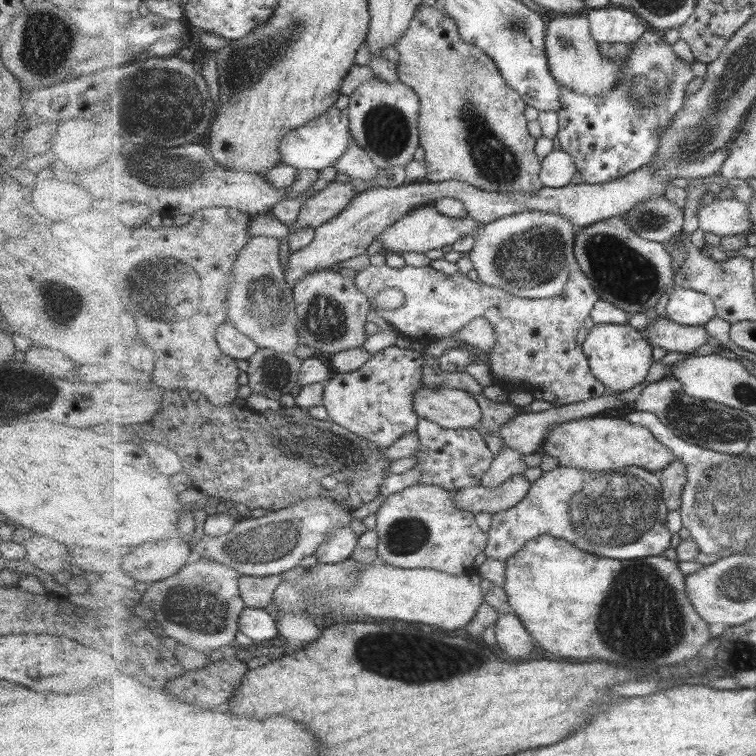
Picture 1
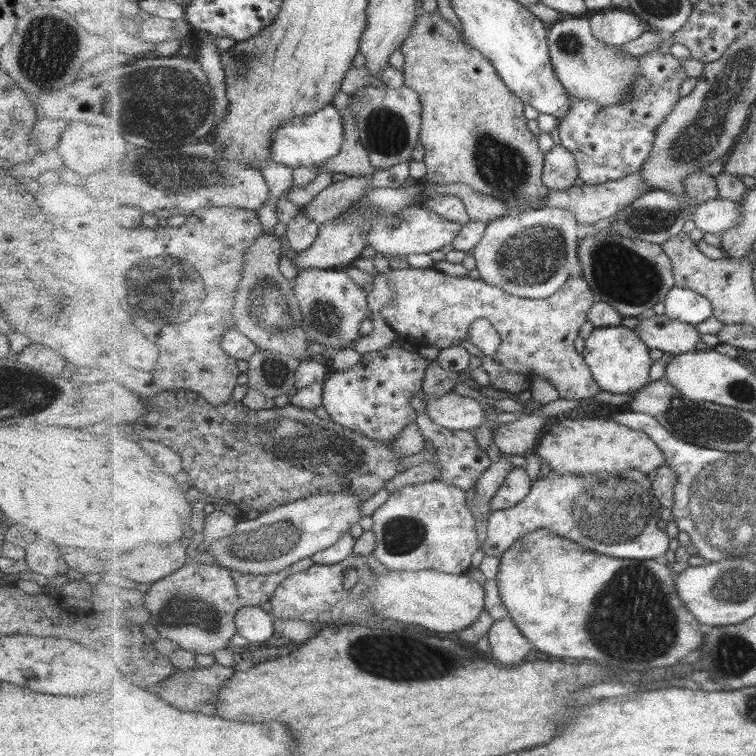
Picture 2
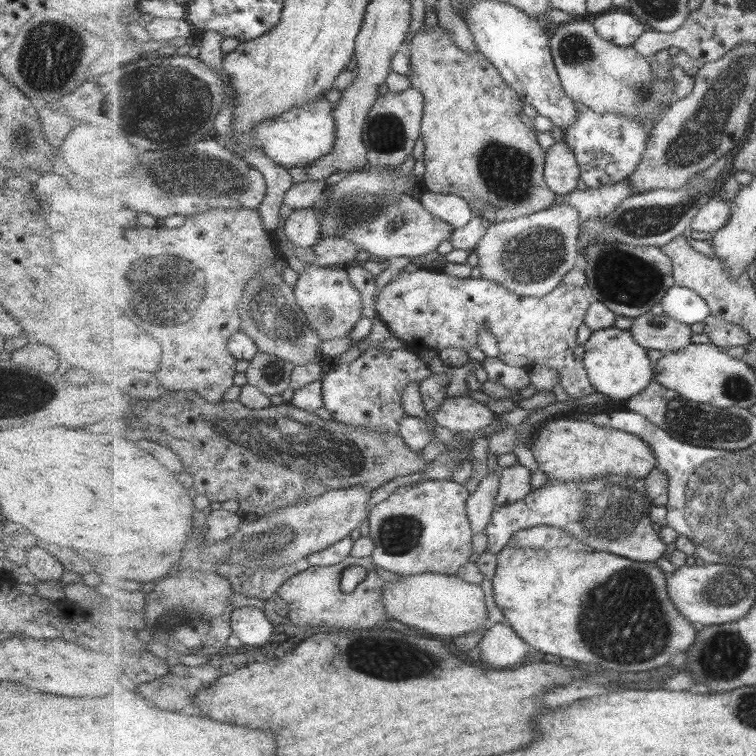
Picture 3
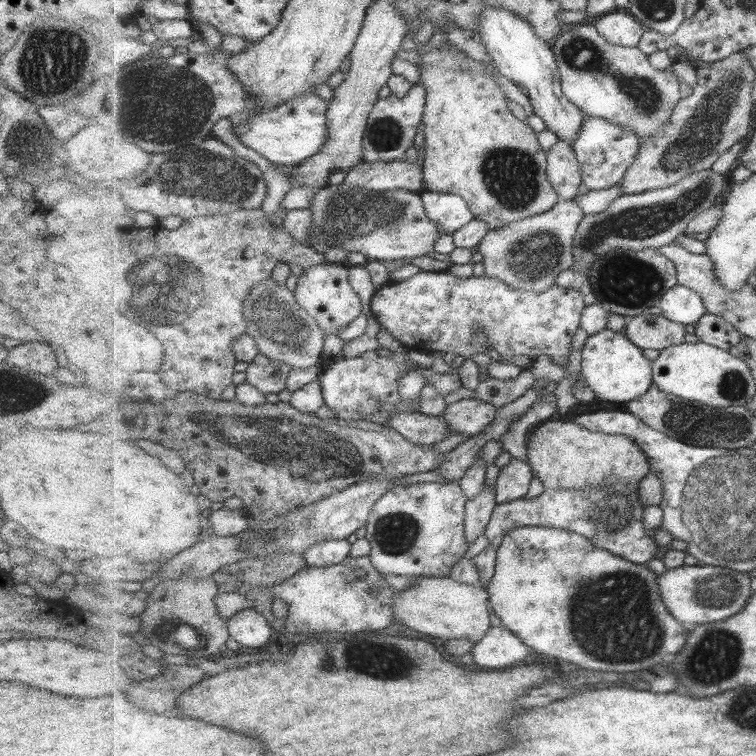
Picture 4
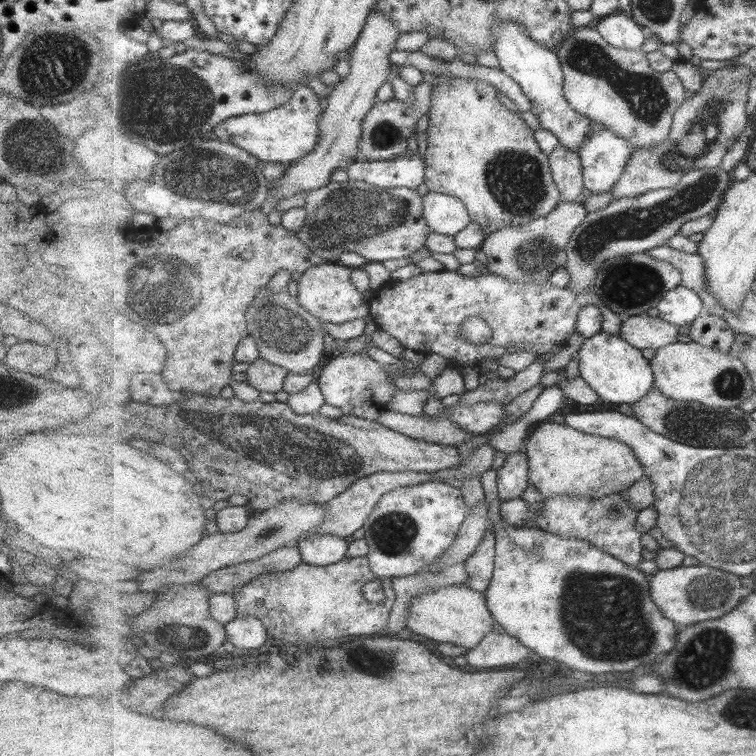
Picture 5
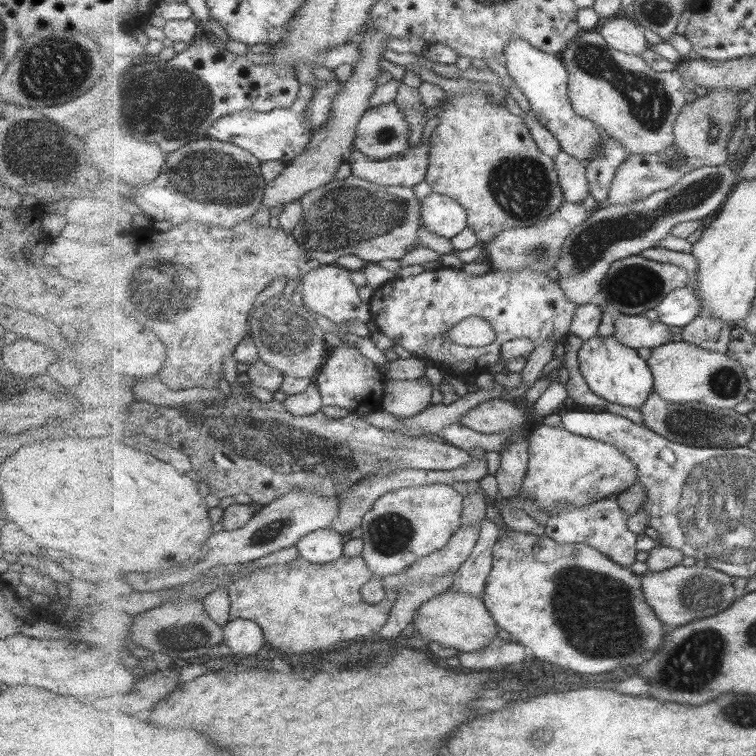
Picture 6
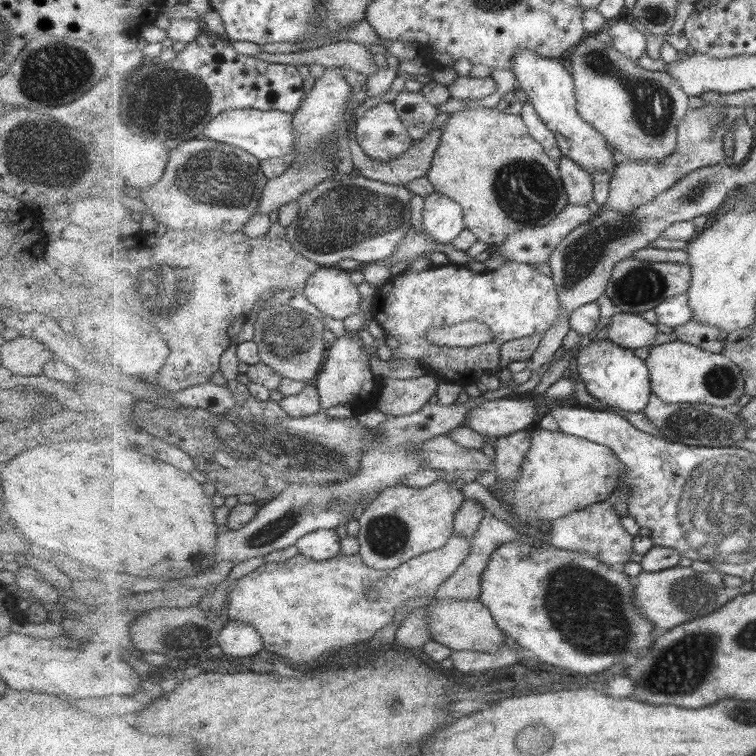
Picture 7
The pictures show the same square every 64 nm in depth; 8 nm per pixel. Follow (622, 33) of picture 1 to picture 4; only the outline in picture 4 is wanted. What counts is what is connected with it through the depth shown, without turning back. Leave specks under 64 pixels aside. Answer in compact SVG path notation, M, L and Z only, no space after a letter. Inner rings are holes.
M623 12L602 15L594 25L611 44L631 48L638 46L647 31L631 13Z

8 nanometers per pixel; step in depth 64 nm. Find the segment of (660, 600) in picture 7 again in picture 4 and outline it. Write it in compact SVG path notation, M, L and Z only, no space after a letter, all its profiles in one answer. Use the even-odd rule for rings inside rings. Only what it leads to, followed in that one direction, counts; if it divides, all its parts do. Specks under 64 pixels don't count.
M698 563L667 569L664 575L658 576L658 585L661 600L668 611L680 620L687 630L692 631L700 624L716 623L742 611L750 596L754 594L751 591L750 578L751 574L747 572Z

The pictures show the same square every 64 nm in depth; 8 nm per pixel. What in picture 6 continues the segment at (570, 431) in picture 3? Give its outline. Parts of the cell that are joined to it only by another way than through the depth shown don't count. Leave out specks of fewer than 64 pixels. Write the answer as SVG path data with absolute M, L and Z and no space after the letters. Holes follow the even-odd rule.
M541 425L529 433L530 461L527 474L521 487L520 498L533 499L540 510L549 517L556 514L556 504L566 502L572 506L587 506L623 492L638 483L637 467L616 446L585 436L577 436L566 428Z

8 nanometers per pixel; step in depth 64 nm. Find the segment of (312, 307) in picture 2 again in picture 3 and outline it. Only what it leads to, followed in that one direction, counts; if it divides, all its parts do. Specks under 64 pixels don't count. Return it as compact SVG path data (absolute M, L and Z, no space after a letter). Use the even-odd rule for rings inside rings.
M307 265L294 286L294 292L297 302L308 316L309 326L323 341L347 336L363 317L364 302L361 293L353 287L350 275L344 269Z

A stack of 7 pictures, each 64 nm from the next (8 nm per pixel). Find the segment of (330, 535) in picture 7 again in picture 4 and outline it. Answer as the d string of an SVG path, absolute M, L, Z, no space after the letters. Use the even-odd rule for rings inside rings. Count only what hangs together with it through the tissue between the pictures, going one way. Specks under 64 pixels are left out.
M322 540L304 552L306 564L312 567L330 567L341 564L350 556L350 540Z

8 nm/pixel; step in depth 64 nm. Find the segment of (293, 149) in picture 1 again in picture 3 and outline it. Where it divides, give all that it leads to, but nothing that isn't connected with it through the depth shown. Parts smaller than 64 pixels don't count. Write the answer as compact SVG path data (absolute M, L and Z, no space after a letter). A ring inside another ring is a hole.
M326 99L314 100L264 120L264 123L258 124L252 136L264 153L277 164L287 168L307 168L332 151L336 141L336 120L333 118L333 111L333 106L330 106Z

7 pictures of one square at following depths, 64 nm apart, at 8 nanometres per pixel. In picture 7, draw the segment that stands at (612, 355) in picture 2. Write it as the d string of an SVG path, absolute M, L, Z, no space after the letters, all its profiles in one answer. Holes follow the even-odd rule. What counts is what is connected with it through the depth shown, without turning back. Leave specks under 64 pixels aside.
M608 339L596 341L582 349L578 356L580 377L587 390L610 408L618 408L624 412L642 412L649 404L652 394L650 370L645 359L635 356L632 349L621 348Z

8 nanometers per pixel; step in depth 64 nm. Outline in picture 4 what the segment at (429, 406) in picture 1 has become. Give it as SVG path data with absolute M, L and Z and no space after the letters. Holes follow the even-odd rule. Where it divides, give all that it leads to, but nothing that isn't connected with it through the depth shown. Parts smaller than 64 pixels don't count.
M475 398L461 399L449 404L442 416L451 430L476 435L495 422L497 406Z

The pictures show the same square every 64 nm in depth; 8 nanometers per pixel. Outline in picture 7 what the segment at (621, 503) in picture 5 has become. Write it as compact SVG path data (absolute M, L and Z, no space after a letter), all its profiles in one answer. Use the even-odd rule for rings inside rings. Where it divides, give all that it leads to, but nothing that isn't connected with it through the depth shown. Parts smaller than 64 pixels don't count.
M612 499L601 501L585 508L585 510L578 510L569 516L551 522L550 542L561 550L594 554L594 557L603 564L620 570L626 562L631 560L634 543L634 536L621 526L621 517L614 508Z

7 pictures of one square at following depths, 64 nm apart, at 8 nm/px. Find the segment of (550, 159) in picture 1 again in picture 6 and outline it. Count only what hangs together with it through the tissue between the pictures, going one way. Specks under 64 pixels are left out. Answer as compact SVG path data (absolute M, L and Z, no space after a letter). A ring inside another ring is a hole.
M562 149L557 156L556 167L560 174L560 185L564 190L565 200L572 204L581 204L592 196L586 163Z

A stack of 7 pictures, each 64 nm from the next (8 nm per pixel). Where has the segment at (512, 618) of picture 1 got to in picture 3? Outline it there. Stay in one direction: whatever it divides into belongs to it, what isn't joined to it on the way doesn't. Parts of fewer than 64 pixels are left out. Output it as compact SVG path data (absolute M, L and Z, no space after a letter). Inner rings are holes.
M506 621L491 624L479 646L479 660L493 668L519 666L526 663L523 660L531 656L529 652L534 652L533 647Z

